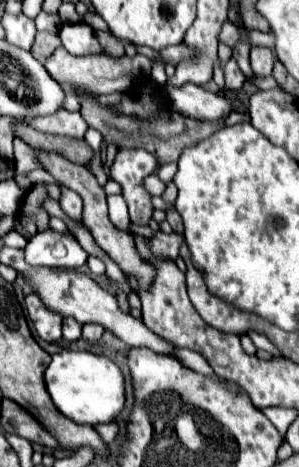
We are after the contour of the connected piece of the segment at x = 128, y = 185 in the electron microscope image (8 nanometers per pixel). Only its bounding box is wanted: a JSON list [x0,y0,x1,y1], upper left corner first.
[109,148,159,226]

